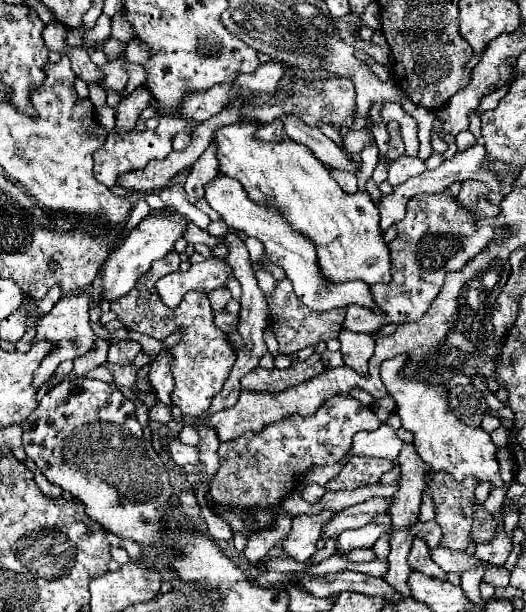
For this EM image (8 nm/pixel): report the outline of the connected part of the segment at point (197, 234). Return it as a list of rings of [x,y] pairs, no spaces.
[[[189,222],[189,224],[187,224],[187,230],[185,230],[183,238],[185,238],[189,244],[197,244],[197,242],[201,242],[201,244],[207,244],[207,246],[215,246],[215,244],[223,242],[221,238],[213,238],[213,236],[209,236],[209,234],[207,234],[207,230],[197,228],[193,222]]]

